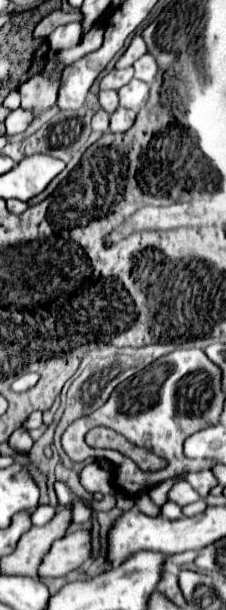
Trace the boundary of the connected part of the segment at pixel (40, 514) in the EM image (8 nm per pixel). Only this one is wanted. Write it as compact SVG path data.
M39 505L33 511L33 515L31 515L31 523L33 525L47 525L55 517L55 513L57 513L55 507L51 507L51 505Z

